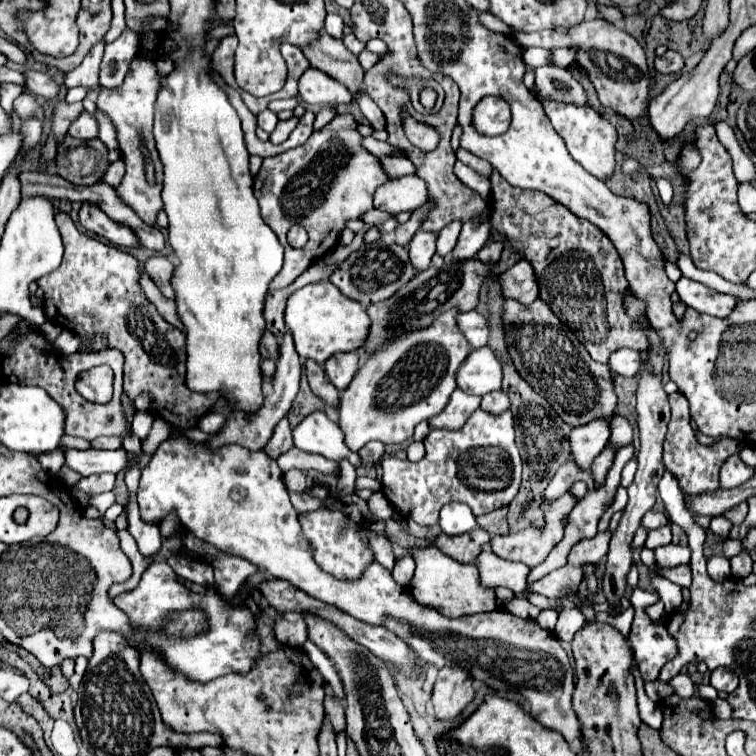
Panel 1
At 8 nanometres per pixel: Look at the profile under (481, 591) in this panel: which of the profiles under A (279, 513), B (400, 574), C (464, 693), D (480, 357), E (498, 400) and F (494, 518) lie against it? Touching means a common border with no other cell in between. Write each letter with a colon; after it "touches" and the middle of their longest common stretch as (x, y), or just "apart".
A: touches (437, 610)
B: touches (413, 572)
C: apart
D: apart
E: apart
F: apart

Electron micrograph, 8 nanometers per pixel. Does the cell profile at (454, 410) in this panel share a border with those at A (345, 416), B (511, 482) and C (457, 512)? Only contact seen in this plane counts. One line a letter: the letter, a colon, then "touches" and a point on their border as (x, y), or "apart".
A: touches (445, 404)
B: touches (456, 427)
C: apart

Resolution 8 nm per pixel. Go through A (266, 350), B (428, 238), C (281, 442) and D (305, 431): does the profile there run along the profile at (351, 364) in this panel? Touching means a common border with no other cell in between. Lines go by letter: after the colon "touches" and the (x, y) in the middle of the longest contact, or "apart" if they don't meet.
A: apart
B: apart
C: apart
D: apart

